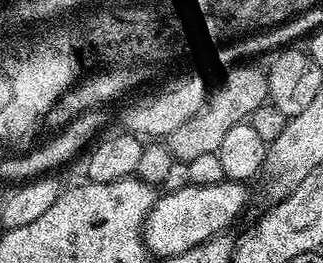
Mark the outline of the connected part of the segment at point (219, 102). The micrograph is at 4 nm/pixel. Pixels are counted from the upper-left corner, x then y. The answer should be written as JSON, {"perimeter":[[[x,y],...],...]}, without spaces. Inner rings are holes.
{"perimeter":[[[245,62],[223,73],[224,85],[211,93],[210,99],[194,118],[182,122],[167,138],[166,145],[175,161],[190,161],[201,154],[216,154],[222,146],[222,137],[228,133],[230,126],[245,123],[252,113],[257,112],[269,99],[268,72],[255,68],[255,63]]]}

